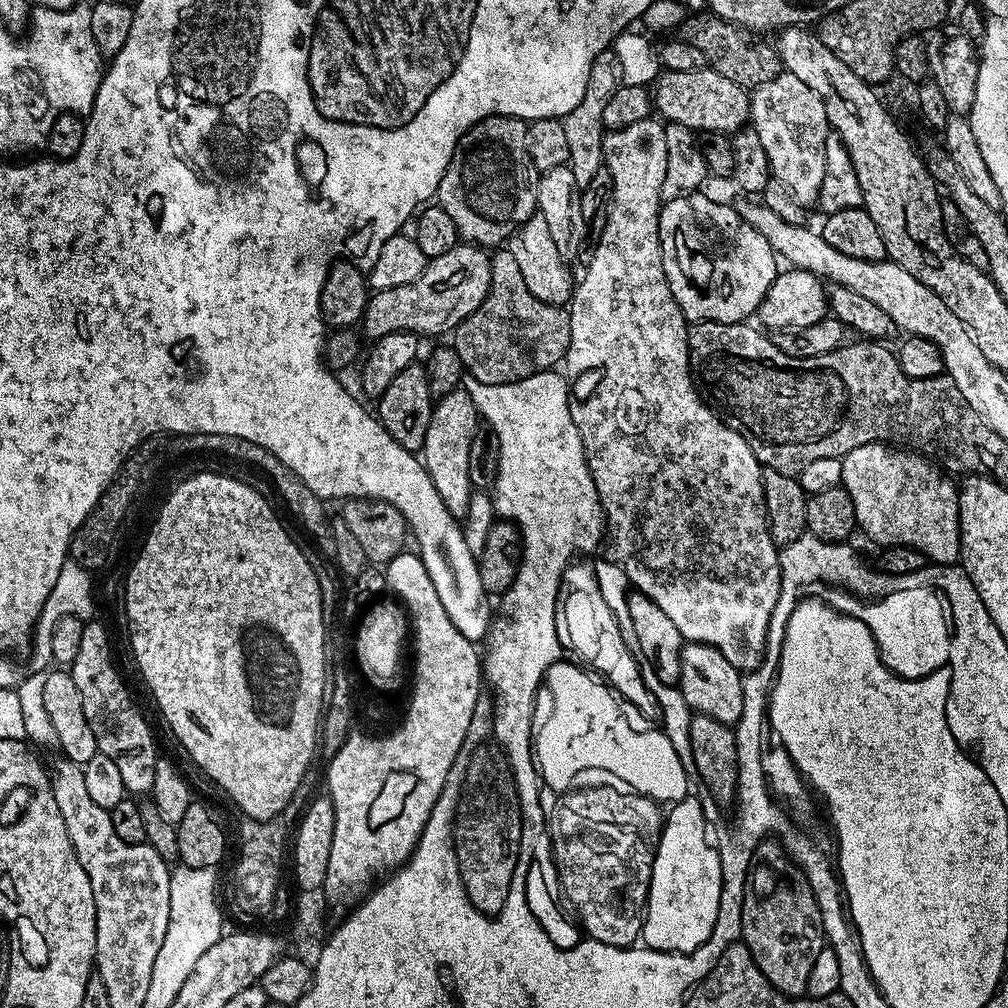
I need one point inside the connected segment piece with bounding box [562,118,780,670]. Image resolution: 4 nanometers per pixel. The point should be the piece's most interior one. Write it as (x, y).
(683, 502)

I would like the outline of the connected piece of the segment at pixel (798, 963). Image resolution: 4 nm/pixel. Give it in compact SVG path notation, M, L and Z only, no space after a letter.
M767 847L756 849L755 859L748 872L747 891L742 902L740 915L740 935L742 943L748 947L758 970L784 996L800 998L808 991L810 969L818 954L826 947L824 923L820 913L820 900L812 893L812 884L806 879L799 867L794 866L791 859L768 860Z

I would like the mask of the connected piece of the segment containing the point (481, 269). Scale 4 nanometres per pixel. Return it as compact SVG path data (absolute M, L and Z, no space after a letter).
M457 242L446 254L431 257L414 282L373 291L364 311L363 335L373 342L395 332L412 332L419 338L455 332L463 320L482 306L490 288L491 265L491 255L481 245Z

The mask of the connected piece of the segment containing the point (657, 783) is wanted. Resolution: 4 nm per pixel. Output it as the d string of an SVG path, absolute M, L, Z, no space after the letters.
M561 658L555 661L548 670L544 682L552 698L552 715L544 720L544 748L537 747L534 752L541 781L554 779L568 782L578 772L602 771L618 774L618 778L622 778L628 787L633 788L641 796L649 796L651 800L663 802L668 806L689 795L689 769L678 754L678 750L674 750L674 742L670 742L663 727L656 725L655 728L651 724L653 721L643 716L629 700L623 700L607 680L585 670L579 663L567 664L566 660Z

